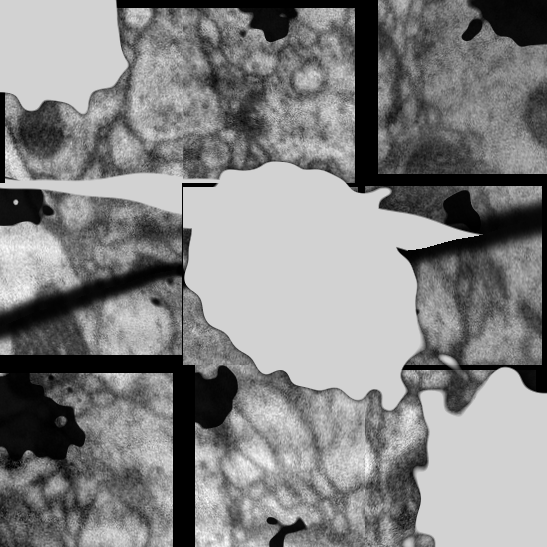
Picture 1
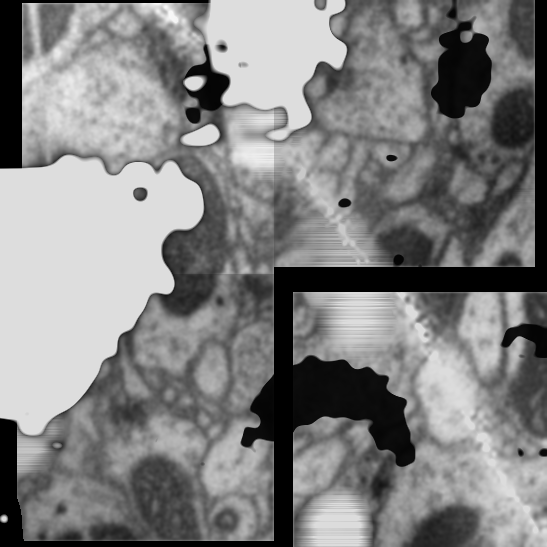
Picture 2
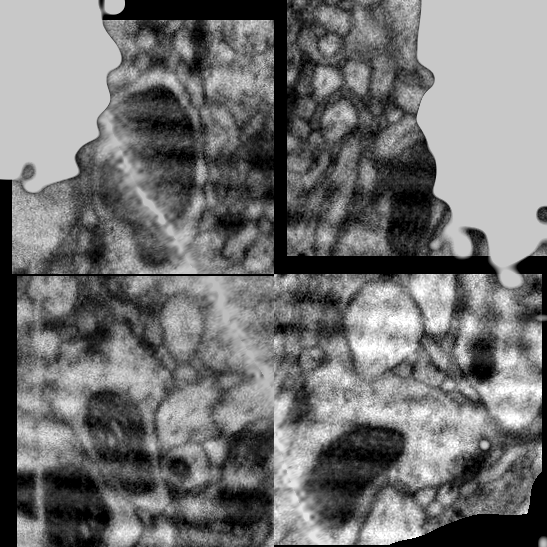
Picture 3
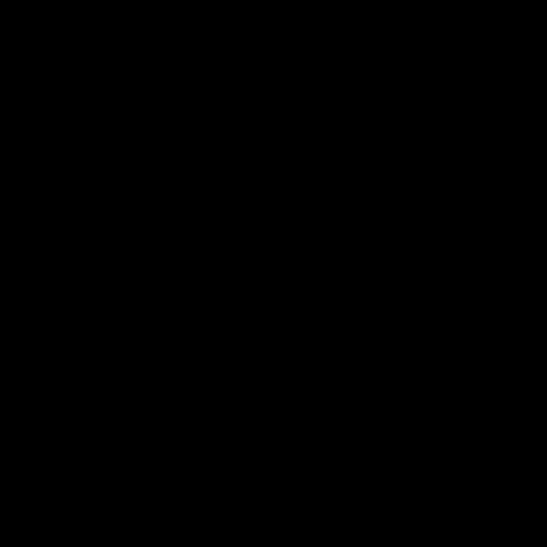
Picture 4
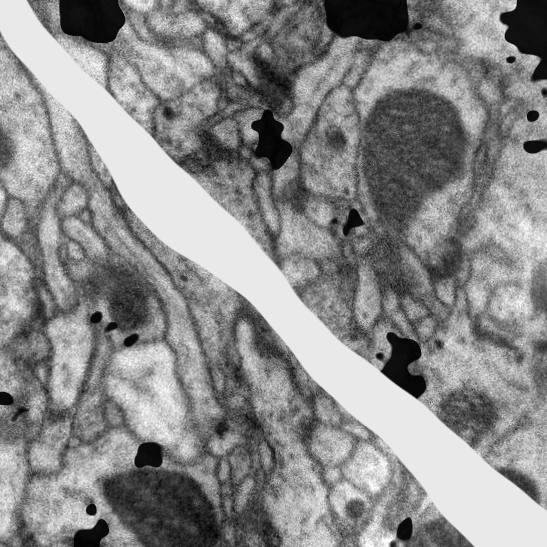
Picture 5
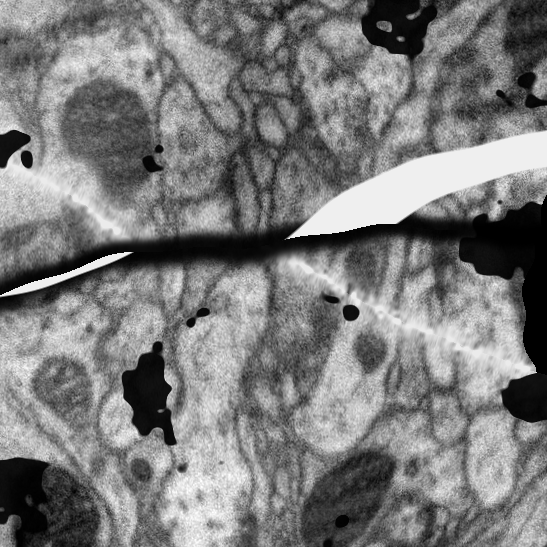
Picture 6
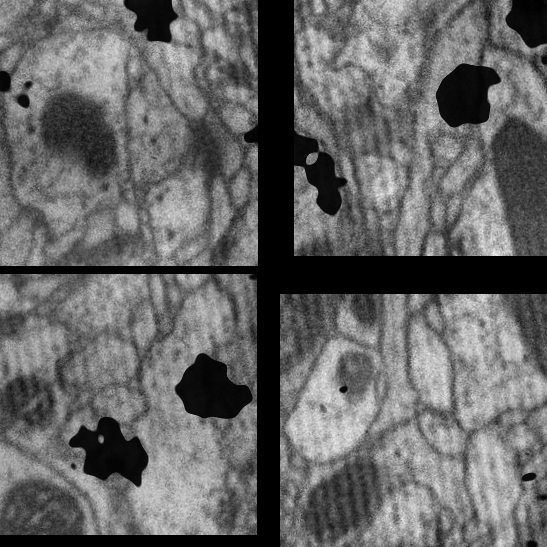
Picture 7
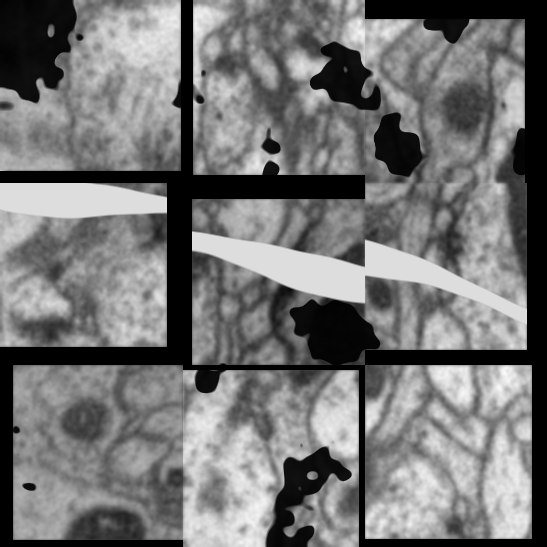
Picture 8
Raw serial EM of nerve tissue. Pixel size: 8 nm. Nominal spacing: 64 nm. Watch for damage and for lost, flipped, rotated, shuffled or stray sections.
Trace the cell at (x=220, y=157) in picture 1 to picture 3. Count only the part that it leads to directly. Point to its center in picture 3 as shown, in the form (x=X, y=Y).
(x=357, y=75)

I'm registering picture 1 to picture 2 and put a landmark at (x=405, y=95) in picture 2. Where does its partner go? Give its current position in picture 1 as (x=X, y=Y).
(x=152, y=97)

